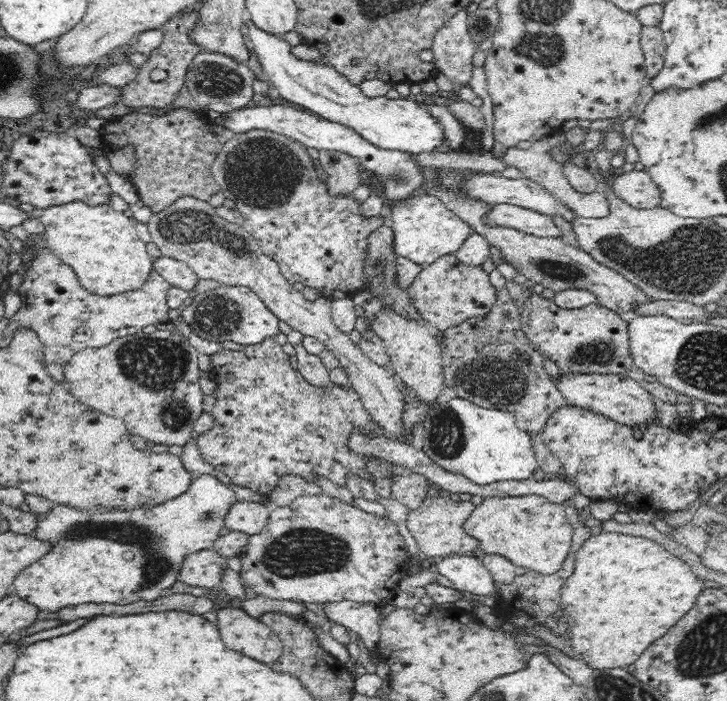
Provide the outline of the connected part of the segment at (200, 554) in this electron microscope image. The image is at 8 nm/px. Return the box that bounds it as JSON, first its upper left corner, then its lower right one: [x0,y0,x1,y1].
[178,549,227,588]

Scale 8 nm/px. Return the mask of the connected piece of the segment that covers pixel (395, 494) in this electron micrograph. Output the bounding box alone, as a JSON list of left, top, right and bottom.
[390,472,428,510]

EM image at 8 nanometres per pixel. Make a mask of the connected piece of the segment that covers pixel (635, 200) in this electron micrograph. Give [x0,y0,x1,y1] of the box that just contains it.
[611,171,662,209]

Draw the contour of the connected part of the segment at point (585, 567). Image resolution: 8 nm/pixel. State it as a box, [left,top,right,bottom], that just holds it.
[562,531,706,670]

